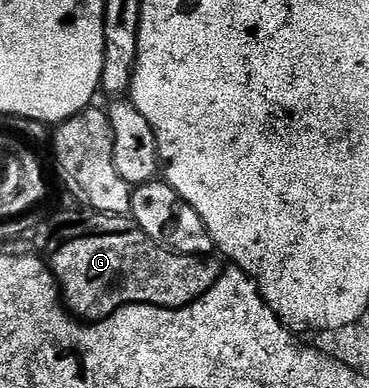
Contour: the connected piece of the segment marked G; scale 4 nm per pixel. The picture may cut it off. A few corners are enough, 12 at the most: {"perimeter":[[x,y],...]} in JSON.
{"perimeter":[[96,233],[50,260],[73,317],[181,309],[219,279],[215,256],[145,233]]}

